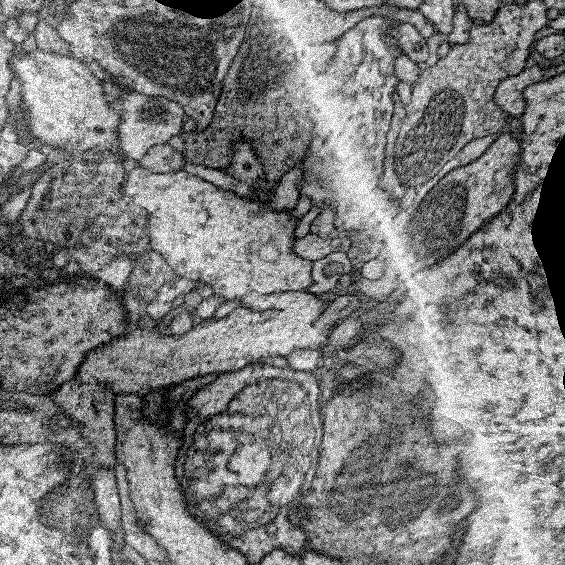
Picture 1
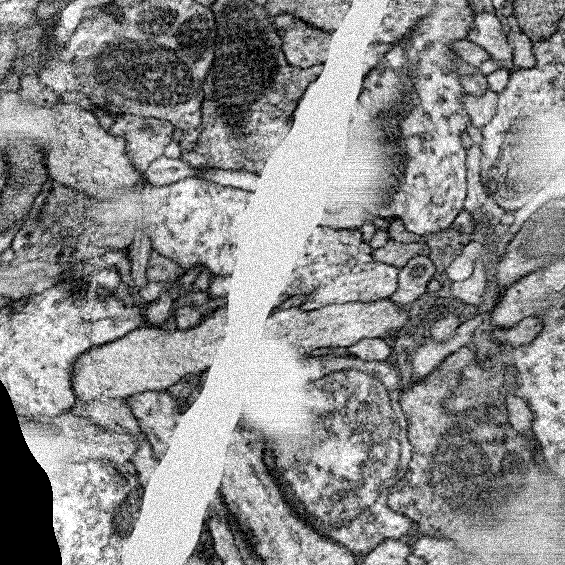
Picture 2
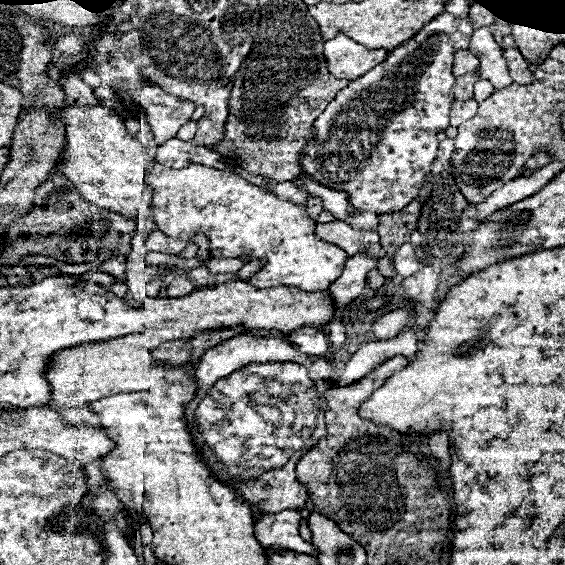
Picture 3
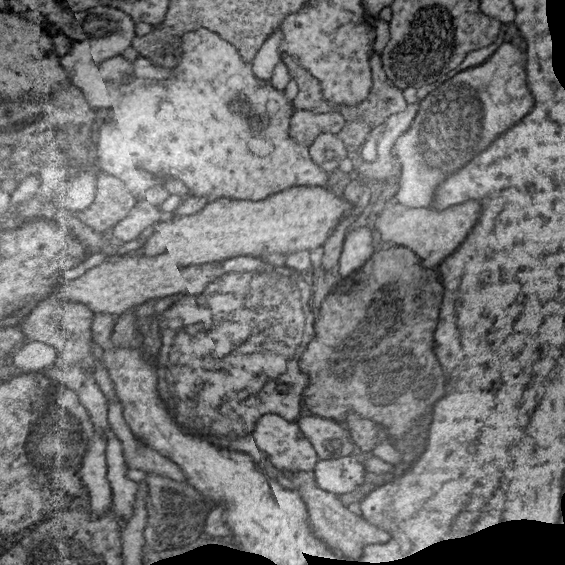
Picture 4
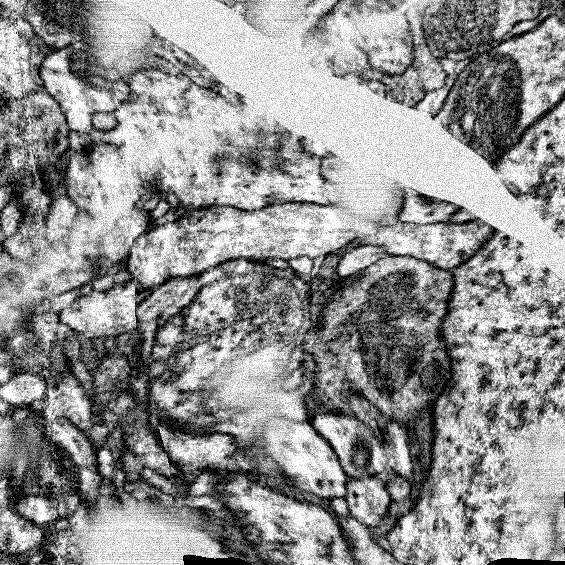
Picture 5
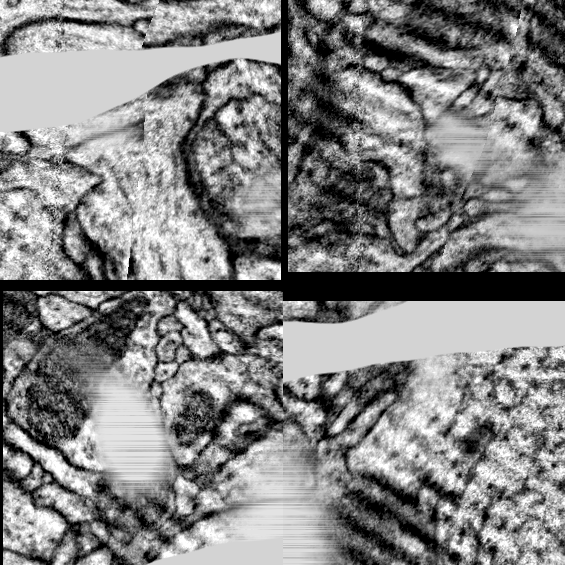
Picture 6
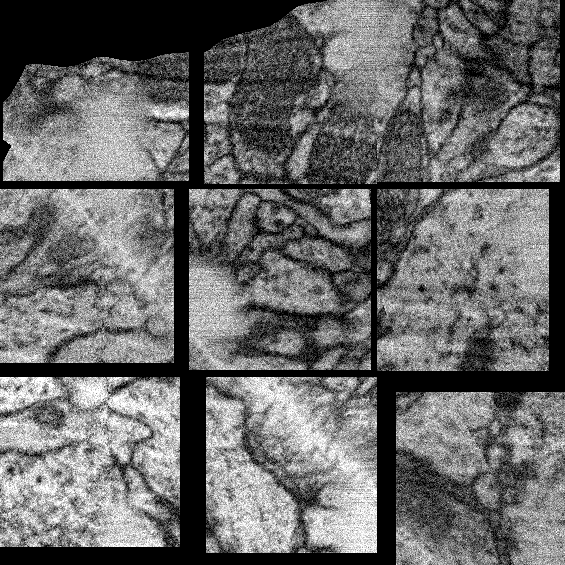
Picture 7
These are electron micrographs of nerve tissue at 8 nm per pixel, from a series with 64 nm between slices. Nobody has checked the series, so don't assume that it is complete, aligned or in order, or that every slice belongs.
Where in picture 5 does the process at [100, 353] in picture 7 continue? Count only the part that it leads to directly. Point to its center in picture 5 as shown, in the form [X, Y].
[295, 230]

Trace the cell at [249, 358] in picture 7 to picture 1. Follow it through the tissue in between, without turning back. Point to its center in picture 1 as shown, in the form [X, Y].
[216, 399]

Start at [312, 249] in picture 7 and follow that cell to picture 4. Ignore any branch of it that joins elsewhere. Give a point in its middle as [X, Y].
[306, 127]

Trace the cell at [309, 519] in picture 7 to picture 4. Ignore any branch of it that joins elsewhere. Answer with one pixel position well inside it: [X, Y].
[278, 437]

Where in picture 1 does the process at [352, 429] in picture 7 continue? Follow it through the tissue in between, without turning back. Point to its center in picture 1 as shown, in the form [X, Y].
[374, 498]

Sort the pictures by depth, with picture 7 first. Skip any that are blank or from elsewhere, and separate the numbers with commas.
7, 6, 3, 2, 1, 4, 5

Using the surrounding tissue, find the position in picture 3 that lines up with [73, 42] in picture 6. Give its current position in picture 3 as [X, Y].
[98, 359]

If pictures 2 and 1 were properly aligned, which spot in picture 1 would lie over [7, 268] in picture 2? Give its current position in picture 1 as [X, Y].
[16, 245]

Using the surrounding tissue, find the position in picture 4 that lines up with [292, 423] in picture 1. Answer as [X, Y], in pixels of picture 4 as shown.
[278, 311]

